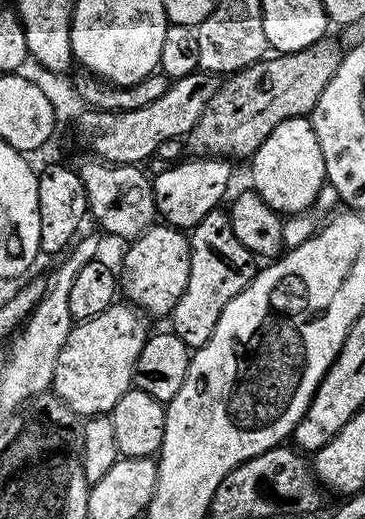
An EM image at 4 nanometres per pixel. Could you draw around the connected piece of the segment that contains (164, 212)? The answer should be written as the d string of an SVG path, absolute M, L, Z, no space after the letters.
M183 158L172 163L160 176L154 177L155 211L162 223L172 228L190 230L213 209L224 202L227 183L231 180L232 161L227 158Z

